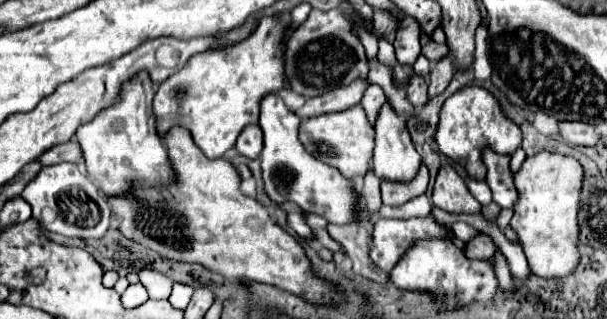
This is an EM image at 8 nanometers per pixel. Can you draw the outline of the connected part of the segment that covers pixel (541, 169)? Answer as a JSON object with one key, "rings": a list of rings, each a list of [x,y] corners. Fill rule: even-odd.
{"rings":[[[541,151],[523,161],[515,173],[519,201],[511,219],[525,251],[529,269],[543,279],[563,279],[579,265],[579,195],[583,187],[583,165],[577,157]]]}

